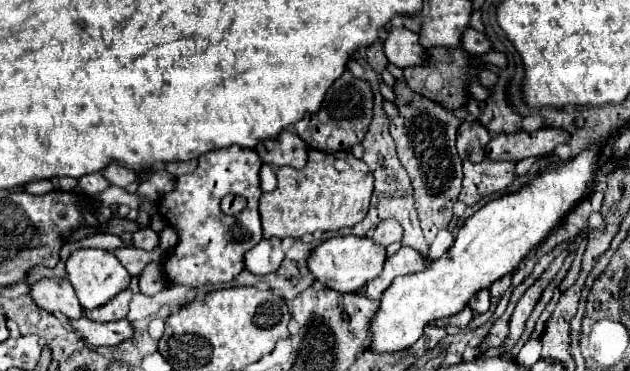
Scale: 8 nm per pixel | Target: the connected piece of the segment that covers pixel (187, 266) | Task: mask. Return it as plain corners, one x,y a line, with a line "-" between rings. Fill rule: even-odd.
228,146
220,150
212,150
204,156
198,158
198,168
192,174
178,176
176,186
172,192
164,194
158,200
158,212
166,218
168,226
178,234
176,246
166,252
162,266
168,276
170,286
190,286
190,288
200,288
204,284
226,284
234,280
242,270
244,270
244,254
254,248
262,240
262,226
260,226
260,216
258,216
258,200
262,196
260,190
260,166
262,160
252,148
240,148
240,146
-
226,194
238,194
248,200
248,206
236,214
228,216
220,210
220,200

